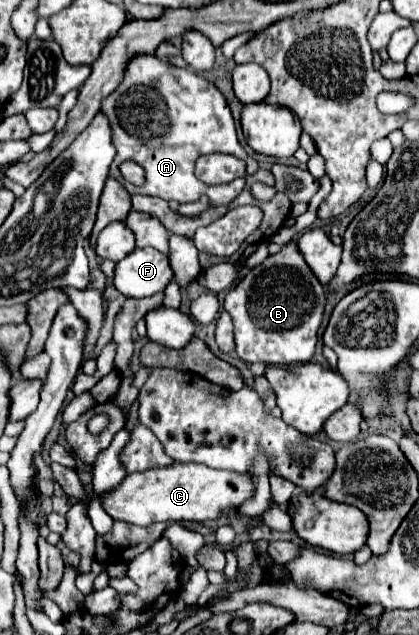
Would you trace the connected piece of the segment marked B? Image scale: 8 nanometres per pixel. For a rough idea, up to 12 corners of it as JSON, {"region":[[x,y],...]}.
{"region":[[296,241],[226,295],[238,357],[308,363],[326,289]]}

